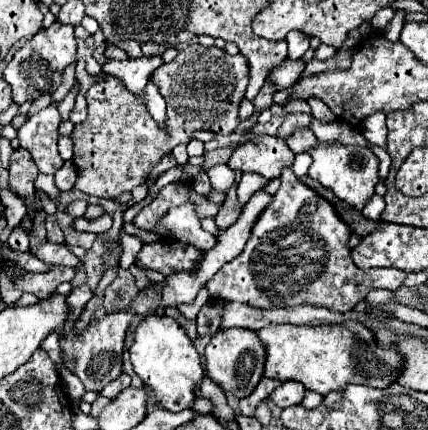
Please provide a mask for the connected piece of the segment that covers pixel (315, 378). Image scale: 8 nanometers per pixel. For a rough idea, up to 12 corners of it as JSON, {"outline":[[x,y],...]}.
{"outline":[[361,323],[267,325],[265,377],[327,395],[403,369]]}

